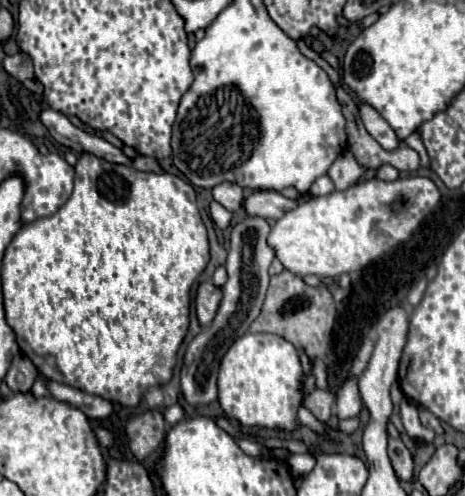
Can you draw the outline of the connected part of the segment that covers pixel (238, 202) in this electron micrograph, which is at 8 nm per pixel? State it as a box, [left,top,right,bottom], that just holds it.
[213,182,243,212]

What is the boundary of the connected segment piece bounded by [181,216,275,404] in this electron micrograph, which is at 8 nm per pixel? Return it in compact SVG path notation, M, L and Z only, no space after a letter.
M245 216L239 224L233 226L229 256L225 264L229 280L223 286L223 300L219 312L213 318L211 326L207 326L191 340L185 352L185 364L181 368L181 388L189 404L209 404L217 398L217 374L223 354L229 350L231 342L241 338L249 330L251 322L255 322L255 318L259 316L265 292L269 288L269 266L275 258L275 250L271 250L271 246L267 244L269 232L269 222L259 216Z

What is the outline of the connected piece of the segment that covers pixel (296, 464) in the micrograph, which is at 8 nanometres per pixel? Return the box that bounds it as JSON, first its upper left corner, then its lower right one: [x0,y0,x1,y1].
[289,454,315,476]

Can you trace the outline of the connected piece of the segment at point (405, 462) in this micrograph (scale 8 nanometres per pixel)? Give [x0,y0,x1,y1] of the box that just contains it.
[389,438,413,480]

